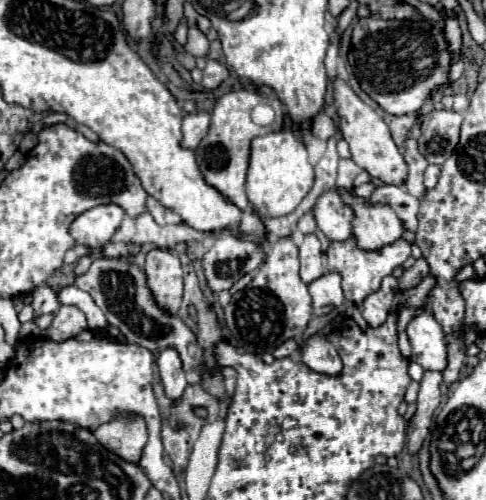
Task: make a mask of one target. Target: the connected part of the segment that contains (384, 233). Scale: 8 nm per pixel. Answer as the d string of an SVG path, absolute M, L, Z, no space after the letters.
M339 190L339 194L355 210L353 236L361 250L381 250L403 236L403 226L389 206L365 206L363 198L355 198L345 190Z

